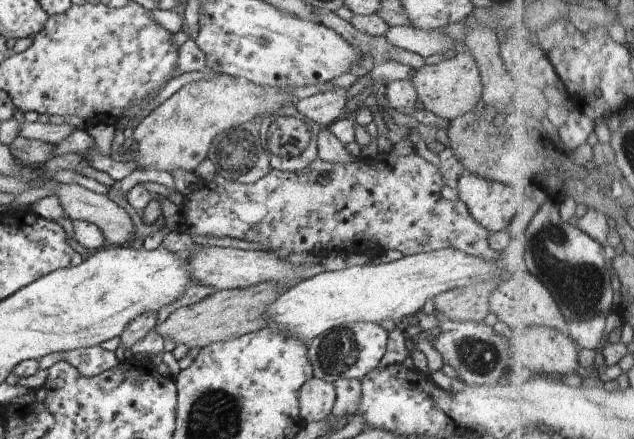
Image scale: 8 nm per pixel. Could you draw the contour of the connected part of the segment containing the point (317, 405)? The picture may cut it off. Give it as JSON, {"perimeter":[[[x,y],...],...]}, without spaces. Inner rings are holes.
{"perimeter":[[[313,376],[308,382],[302,384],[298,398],[304,423],[318,422],[330,416],[336,393],[333,383]]]}

